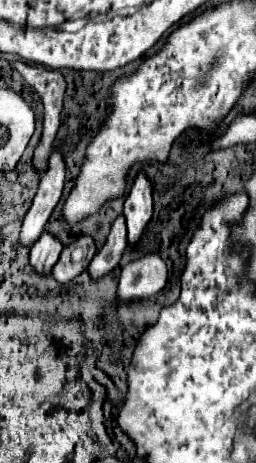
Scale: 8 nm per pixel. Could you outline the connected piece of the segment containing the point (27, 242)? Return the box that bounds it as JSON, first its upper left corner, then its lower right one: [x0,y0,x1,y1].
[18,150,64,248]

